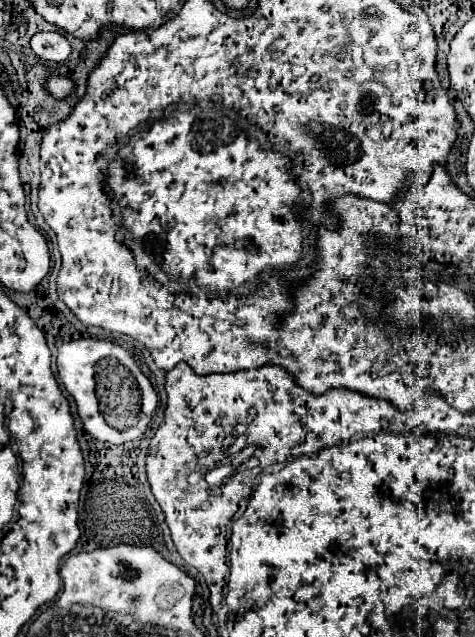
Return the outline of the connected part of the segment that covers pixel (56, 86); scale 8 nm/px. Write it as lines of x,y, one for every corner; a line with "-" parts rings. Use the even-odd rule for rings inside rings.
51,76
51,78
47,80
47,90
49,90
57,100
61,100
61,98
65,98
65,96
73,90
73,82
71,82
67,76

